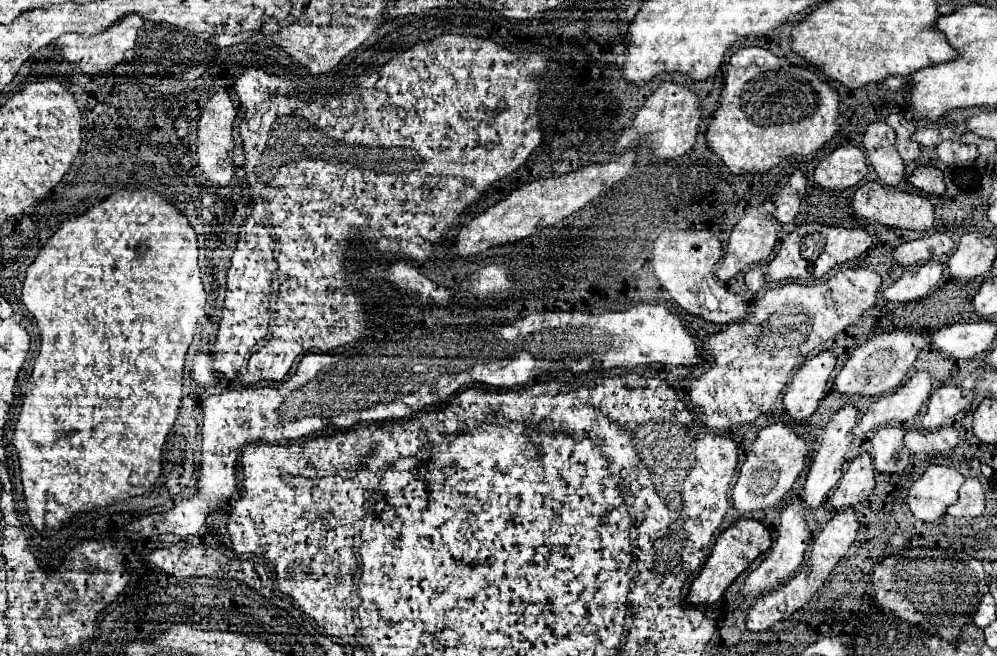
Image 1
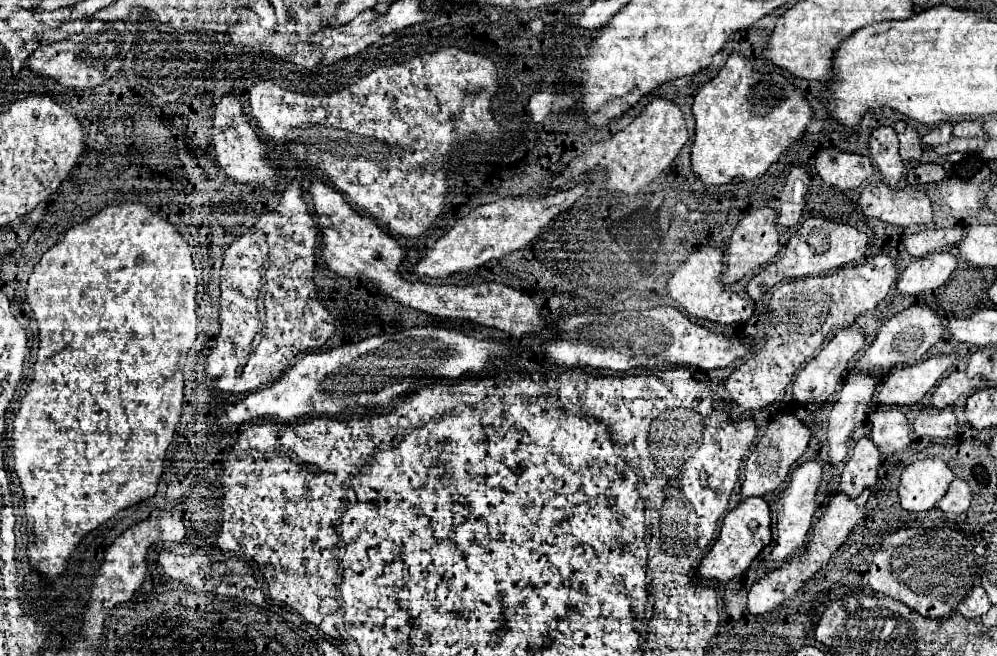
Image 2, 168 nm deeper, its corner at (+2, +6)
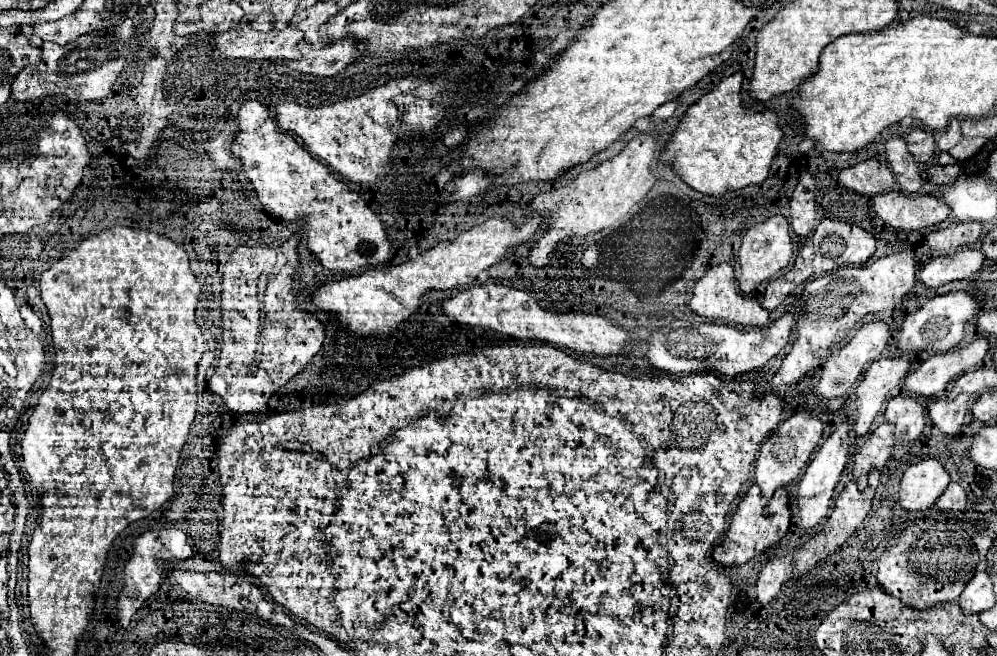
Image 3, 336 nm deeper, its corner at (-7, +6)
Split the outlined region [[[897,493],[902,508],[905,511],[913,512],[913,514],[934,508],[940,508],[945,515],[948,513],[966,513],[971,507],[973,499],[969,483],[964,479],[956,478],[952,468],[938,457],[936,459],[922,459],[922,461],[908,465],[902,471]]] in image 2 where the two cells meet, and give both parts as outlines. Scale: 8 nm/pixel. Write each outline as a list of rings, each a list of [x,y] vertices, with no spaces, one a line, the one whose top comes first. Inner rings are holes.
[[[922,459],[902,471],[898,495],[900,505],[913,514],[937,508],[956,478],[952,468],[943,459]]]
[[[954,478],[948,492],[937,504],[937,508],[944,511],[945,515],[948,513],[966,513],[969,507],[971,507],[972,499],[973,496],[969,483],[964,479]]]

